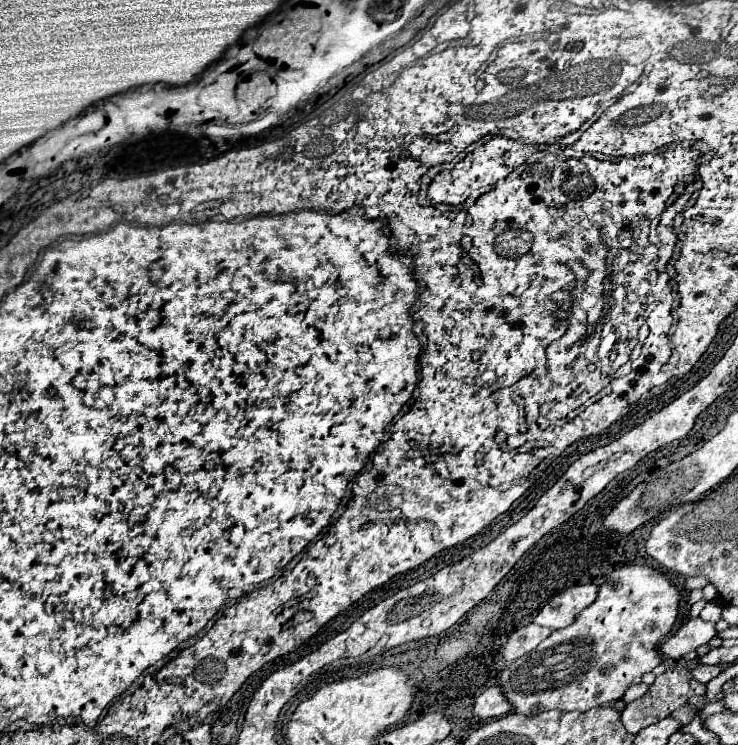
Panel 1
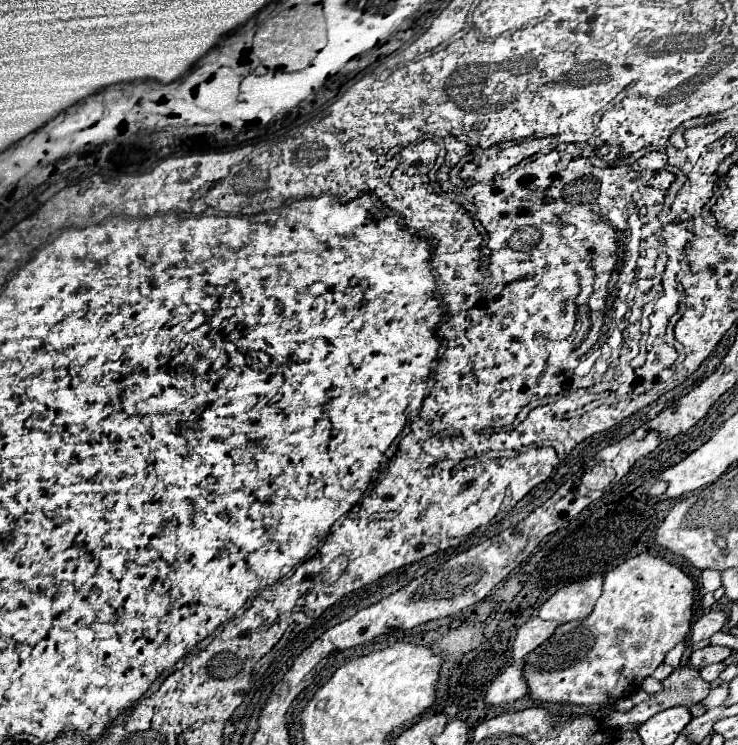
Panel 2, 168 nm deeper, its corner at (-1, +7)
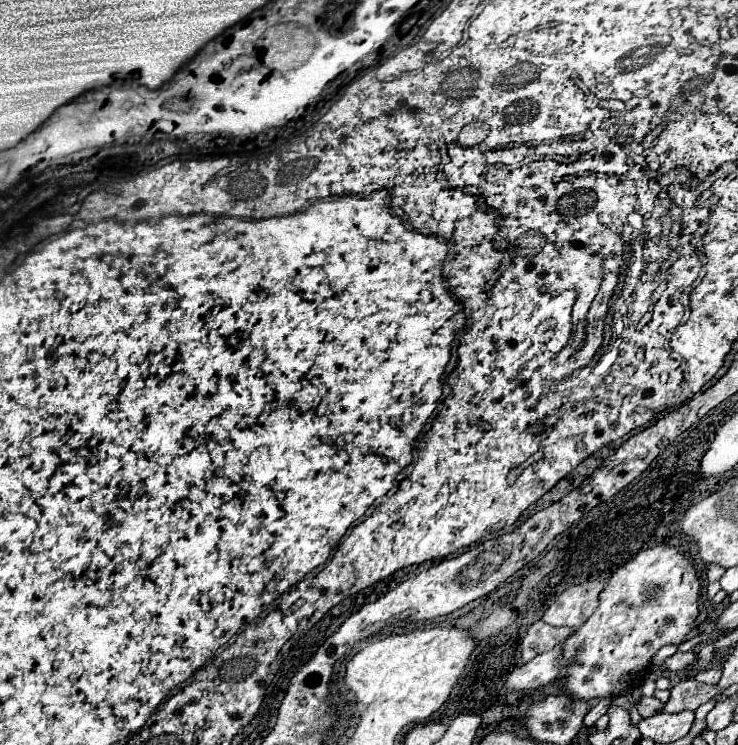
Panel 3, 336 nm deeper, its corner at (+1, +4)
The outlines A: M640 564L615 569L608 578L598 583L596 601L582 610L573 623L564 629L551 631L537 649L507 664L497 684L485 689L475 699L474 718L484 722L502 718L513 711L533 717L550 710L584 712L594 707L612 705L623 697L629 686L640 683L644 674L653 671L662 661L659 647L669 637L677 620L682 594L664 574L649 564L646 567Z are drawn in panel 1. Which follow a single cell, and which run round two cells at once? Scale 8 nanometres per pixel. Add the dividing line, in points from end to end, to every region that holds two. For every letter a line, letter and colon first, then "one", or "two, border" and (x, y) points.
A: two, border (496, 684), (504, 697), (514, 710)

